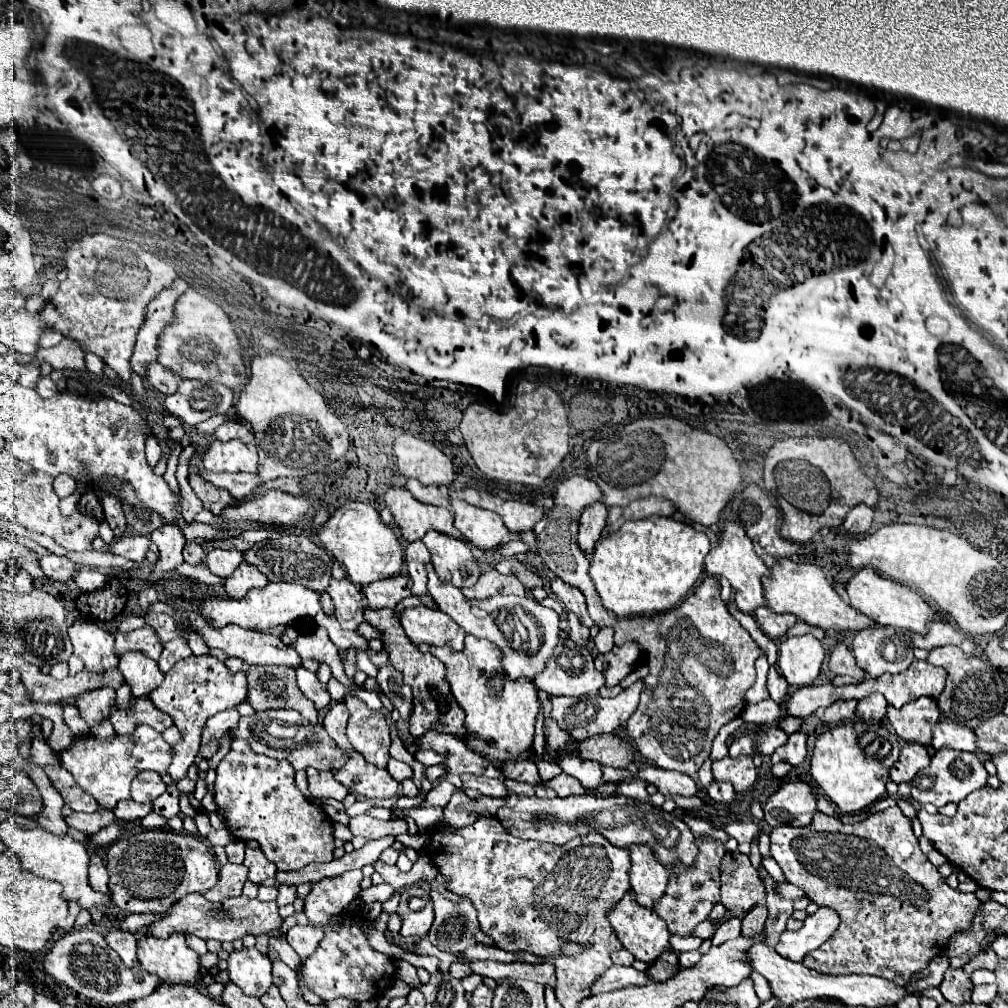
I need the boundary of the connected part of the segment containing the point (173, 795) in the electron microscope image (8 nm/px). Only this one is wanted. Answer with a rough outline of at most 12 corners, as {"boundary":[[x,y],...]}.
{"boundary":[[168,790],[152,802],[166,822],[178,816],[178,792]]}

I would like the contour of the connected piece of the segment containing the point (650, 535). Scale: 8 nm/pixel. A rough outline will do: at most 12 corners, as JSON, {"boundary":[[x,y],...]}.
{"boundary":[[626,520],[590,576],[616,616],[664,614],[702,574],[708,536]]}

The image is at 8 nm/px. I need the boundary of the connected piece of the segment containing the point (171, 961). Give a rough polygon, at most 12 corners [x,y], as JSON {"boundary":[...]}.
{"boundary":[[184,934],[138,940],[140,966],[166,984],[198,986]]}

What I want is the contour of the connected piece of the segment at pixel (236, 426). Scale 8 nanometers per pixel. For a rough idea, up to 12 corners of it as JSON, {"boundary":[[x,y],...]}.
{"boundary":[[240,420],[216,430],[216,440],[254,442],[254,432]]}

